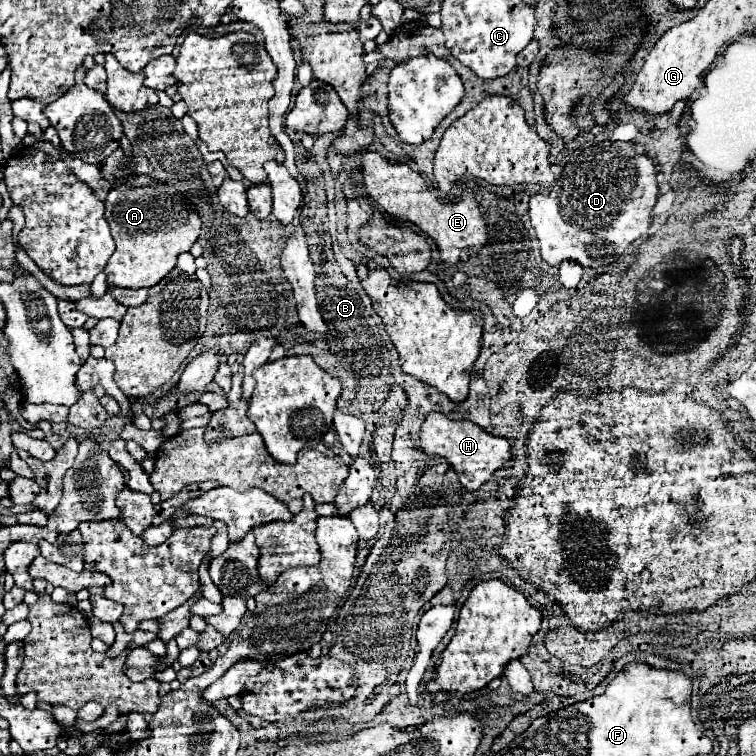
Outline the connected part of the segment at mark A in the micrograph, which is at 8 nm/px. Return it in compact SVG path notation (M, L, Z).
M149 182L143 186L121 184L111 188L105 200L105 220L117 240L117 250L103 270L109 286L123 286L131 290L151 288L175 268L177 256L181 252L189 252L201 234L201 218L187 198L217 198L217 188L213 182Z

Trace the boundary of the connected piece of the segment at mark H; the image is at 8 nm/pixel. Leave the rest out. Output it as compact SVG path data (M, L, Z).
M439 412L427 414L427 418L419 430L419 442L421 442L421 450L425 454L437 454L437 456L447 458L447 462L457 472L459 482L467 490L477 490L481 484L485 484L491 478L491 474L497 468L505 466L505 462L511 456L511 444L507 442L507 438L493 436L487 430L483 430L481 426L475 426L473 422L452 420Z

